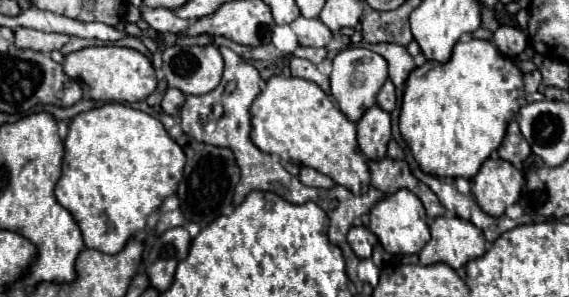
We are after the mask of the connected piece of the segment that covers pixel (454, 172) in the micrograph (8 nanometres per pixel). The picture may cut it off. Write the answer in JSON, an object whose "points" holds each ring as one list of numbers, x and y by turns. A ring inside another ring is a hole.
{"points":[[459,41,453,49,451,61,427,61,423,67,411,71,405,83,405,95,401,105,401,135,425,173,453,179,473,179,481,163,501,145,509,121,525,103,527,99,523,91,523,73,513,59,501,55,497,47,489,41]]}

